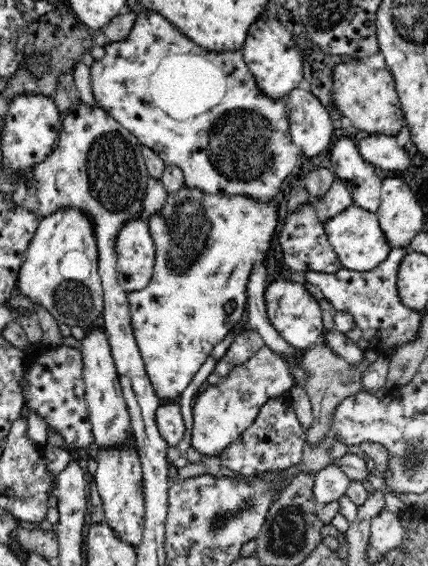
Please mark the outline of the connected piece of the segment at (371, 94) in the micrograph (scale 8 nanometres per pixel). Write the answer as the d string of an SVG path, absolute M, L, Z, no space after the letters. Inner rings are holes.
M349 59L339 64L333 73L332 94L345 123L358 130L367 131L368 134L396 136L404 127L405 115L395 88L392 72L386 68L372 69L361 62L352 65Z

